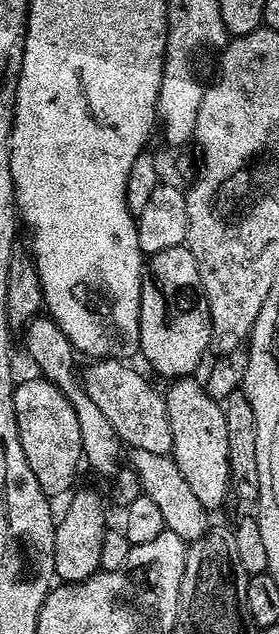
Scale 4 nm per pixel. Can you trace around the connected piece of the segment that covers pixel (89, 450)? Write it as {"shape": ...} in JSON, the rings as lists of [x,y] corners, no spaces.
{"shape":[[[50,317],[32,319],[22,335],[23,343],[27,346],[28,357],[39,366],[38,374],[64,394],[69,405],[73,407],[73,412],[77,415],[81,433],[80,449],[85,463],[88,463],[97,474],[113,477],[119,472],[121,466],[121,460],[119,460],[121,442],[113,425],[109,423],[108,418],[101,413],[96,402],[86,392],[80,372],[75,372],[75,358],[77,358],[75,346],[69,341],[69,337],[65,337],[65,333],[55,324],[55,320]]]}

